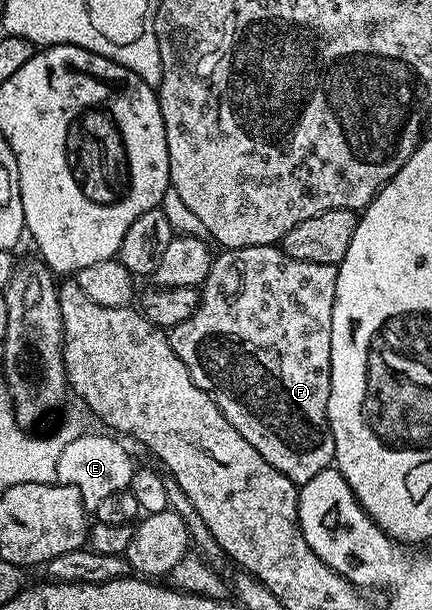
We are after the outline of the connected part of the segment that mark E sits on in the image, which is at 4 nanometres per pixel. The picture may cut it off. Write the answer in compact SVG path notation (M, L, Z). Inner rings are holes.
M80 435L69 438L56 466L56 479L66 487L76 487L85 508L94 509L110 493L126 491L132 485L134 462L124 452L119 438L108 435ZM116 438L116 439L111 439Z

